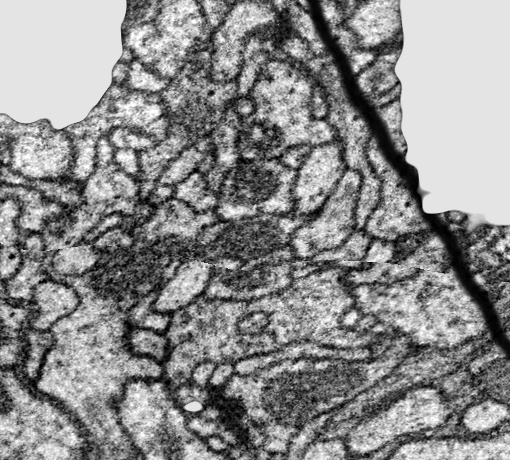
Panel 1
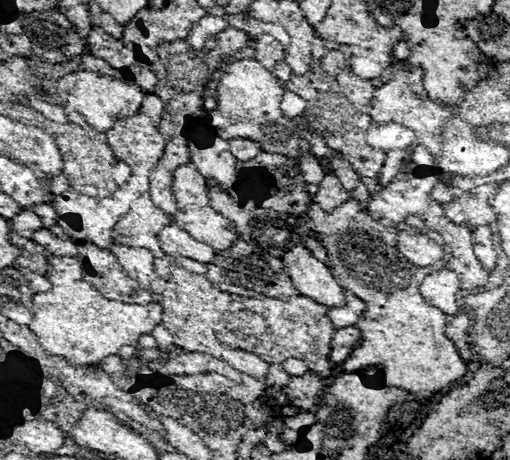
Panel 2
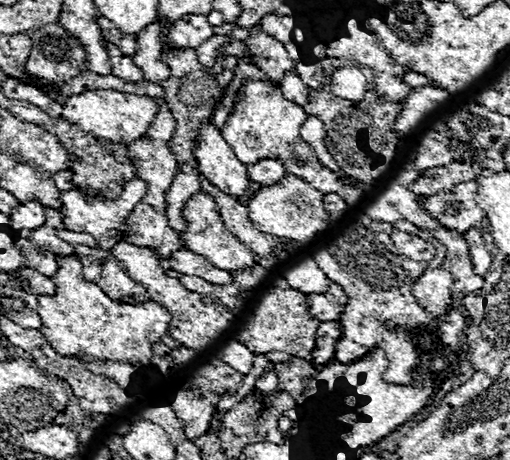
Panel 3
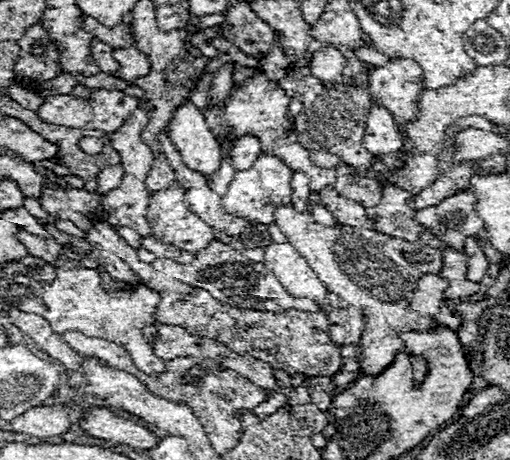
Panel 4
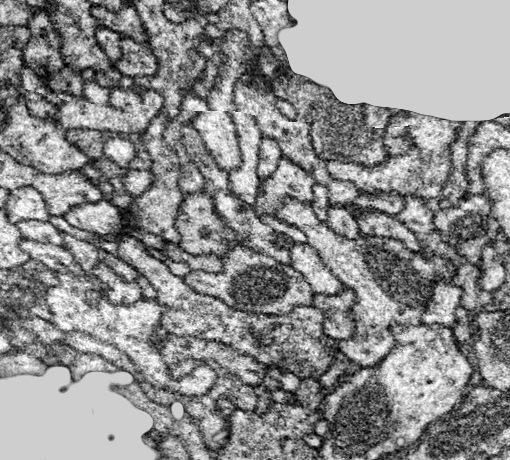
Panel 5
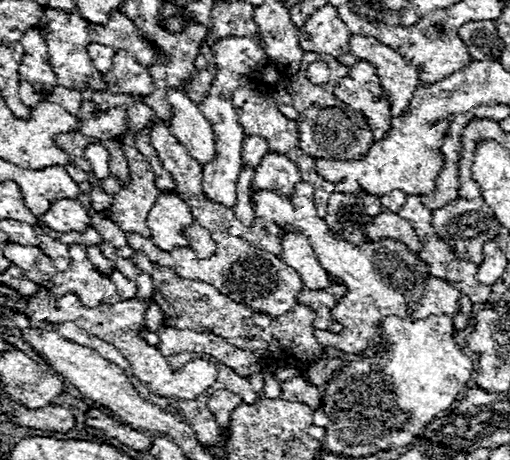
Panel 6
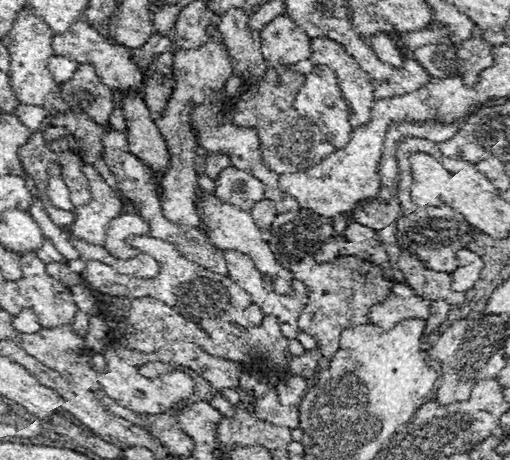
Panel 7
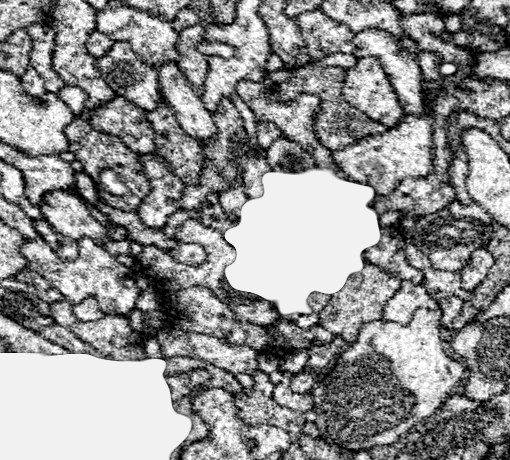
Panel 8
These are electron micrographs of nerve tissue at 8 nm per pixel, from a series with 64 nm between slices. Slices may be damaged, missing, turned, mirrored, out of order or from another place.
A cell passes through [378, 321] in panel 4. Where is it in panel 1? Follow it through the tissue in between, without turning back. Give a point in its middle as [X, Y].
[85, 369]

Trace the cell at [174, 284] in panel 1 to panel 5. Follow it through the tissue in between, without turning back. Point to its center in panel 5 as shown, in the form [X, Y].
[304, 257]

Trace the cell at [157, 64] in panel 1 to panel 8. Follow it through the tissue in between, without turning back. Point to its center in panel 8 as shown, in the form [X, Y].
[323, 36]

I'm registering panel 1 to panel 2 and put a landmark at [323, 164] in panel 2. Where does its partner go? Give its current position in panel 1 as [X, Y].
[205, 165]

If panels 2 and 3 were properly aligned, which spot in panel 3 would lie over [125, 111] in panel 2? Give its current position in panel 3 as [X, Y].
[139, 129]

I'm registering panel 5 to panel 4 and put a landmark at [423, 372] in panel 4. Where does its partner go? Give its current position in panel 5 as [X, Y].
[420, 368]

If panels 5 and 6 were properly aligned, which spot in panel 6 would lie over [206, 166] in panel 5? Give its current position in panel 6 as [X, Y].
[181, 169]

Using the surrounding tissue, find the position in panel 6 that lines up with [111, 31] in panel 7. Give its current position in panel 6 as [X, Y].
[148, 16]

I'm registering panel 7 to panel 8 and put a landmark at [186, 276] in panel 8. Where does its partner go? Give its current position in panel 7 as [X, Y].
[135, 287]

